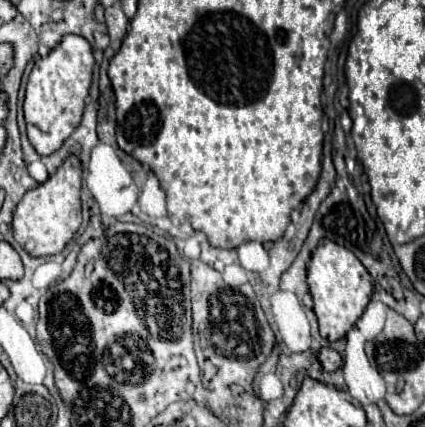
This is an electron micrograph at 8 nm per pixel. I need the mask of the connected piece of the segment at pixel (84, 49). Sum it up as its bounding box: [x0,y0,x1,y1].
[23,34,95,156]

